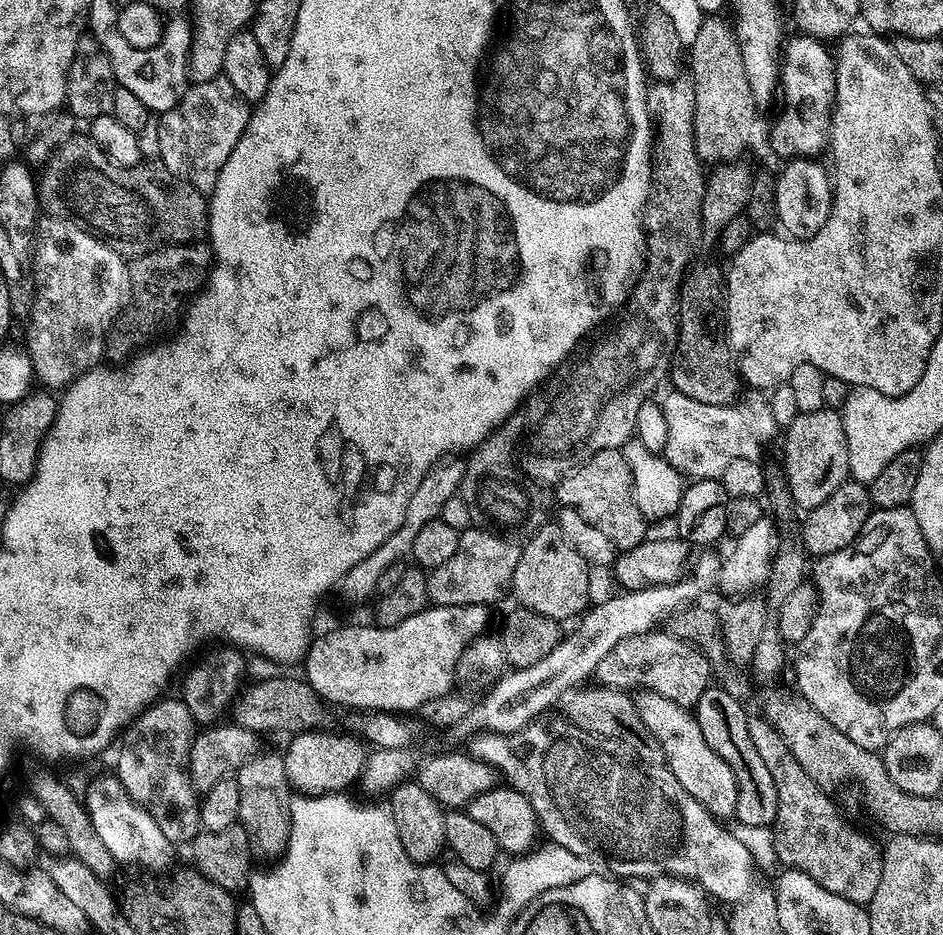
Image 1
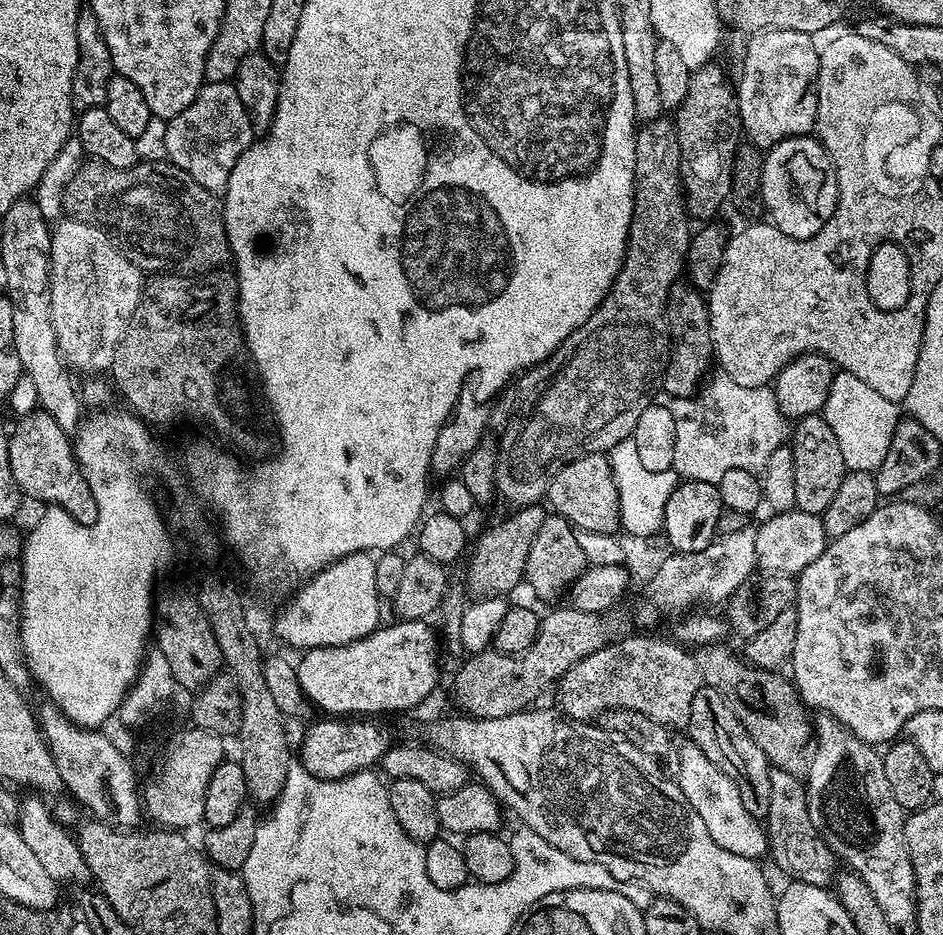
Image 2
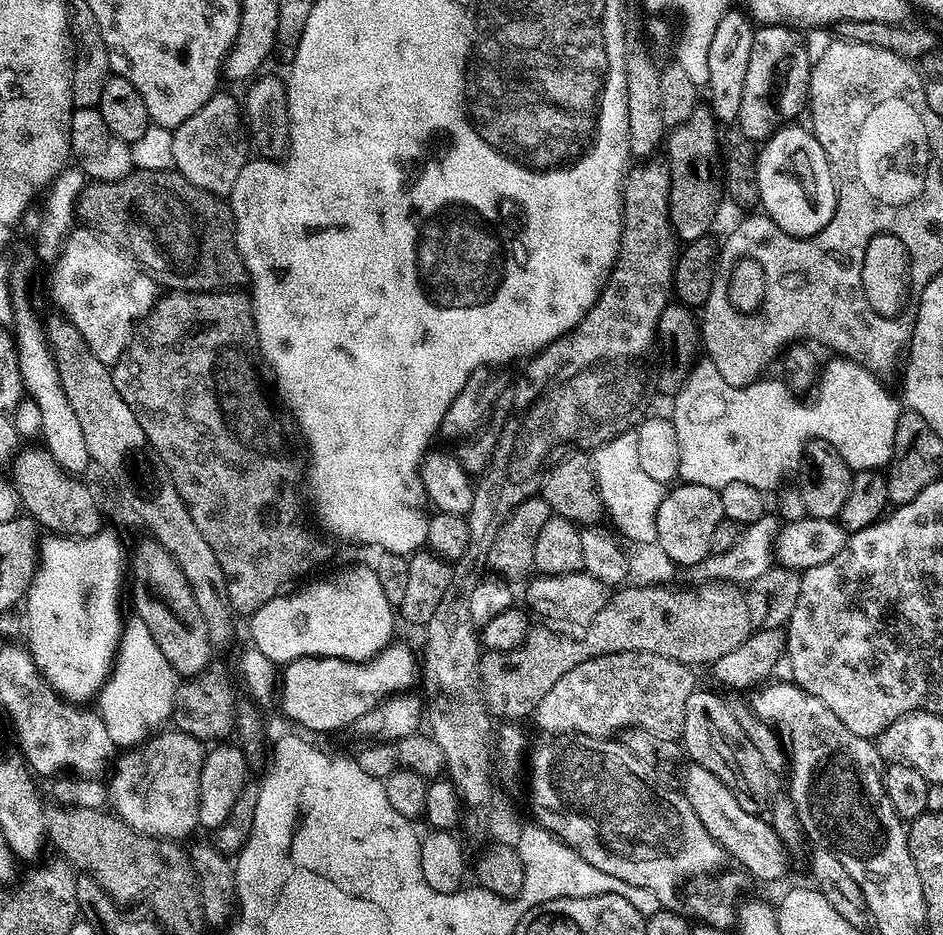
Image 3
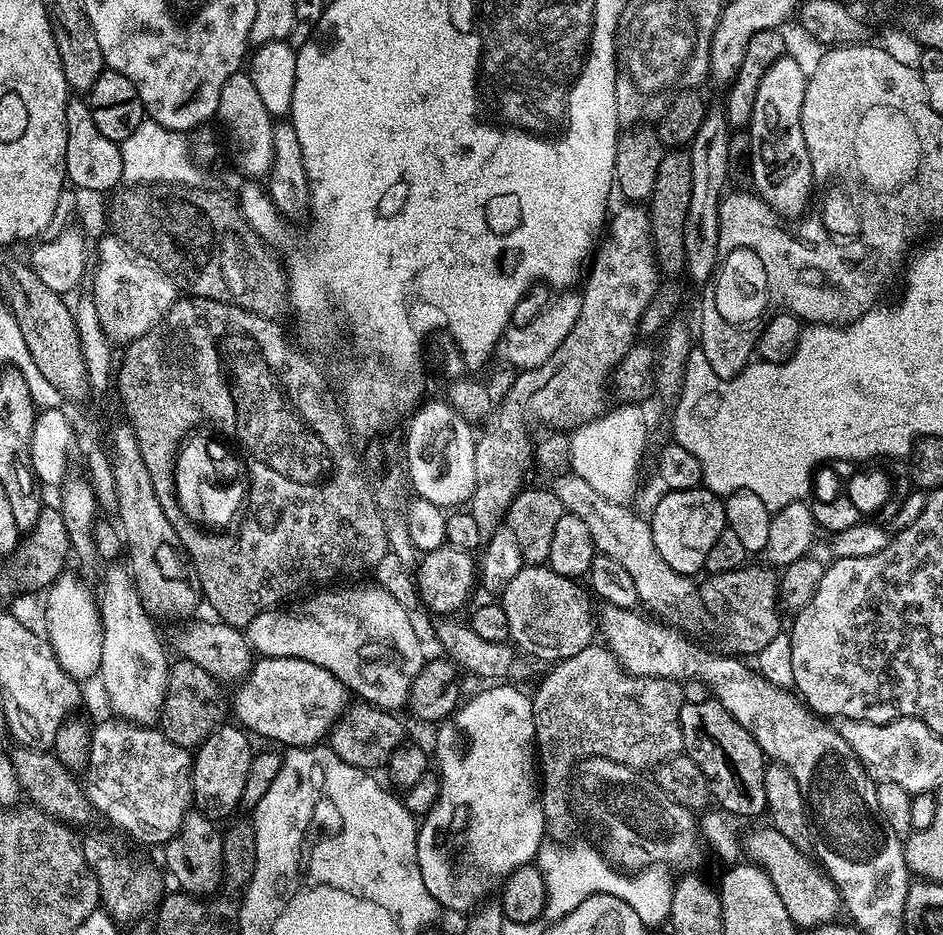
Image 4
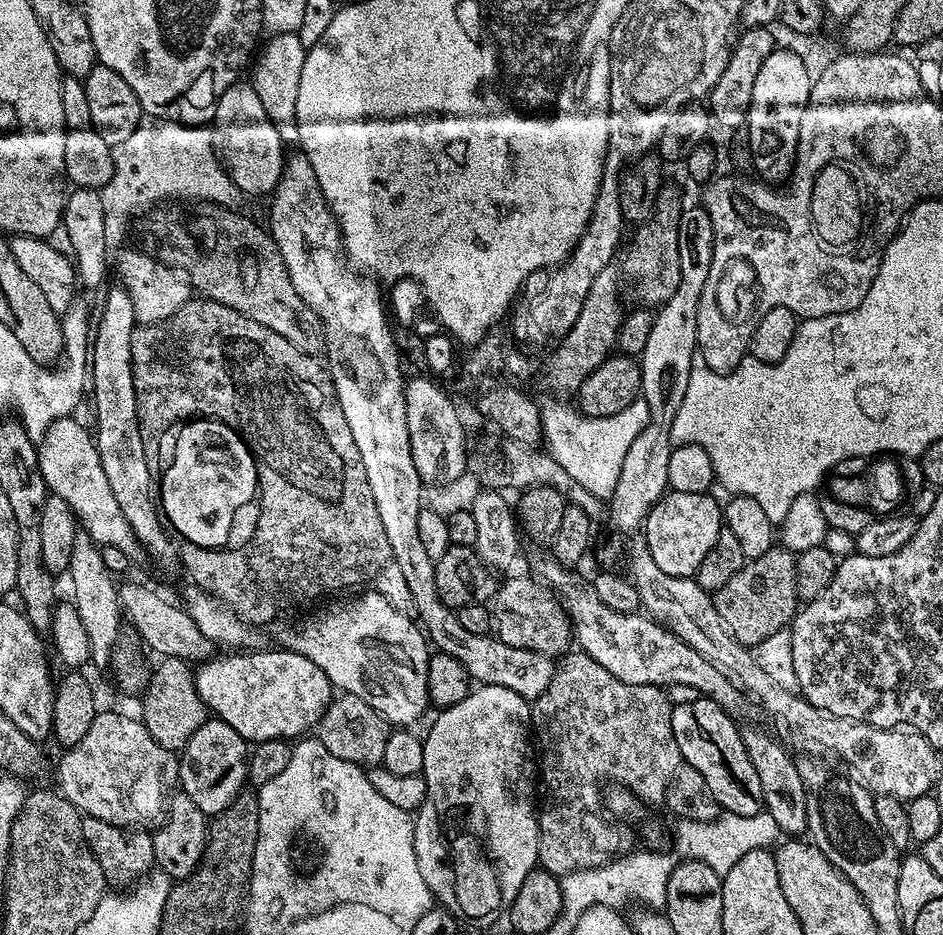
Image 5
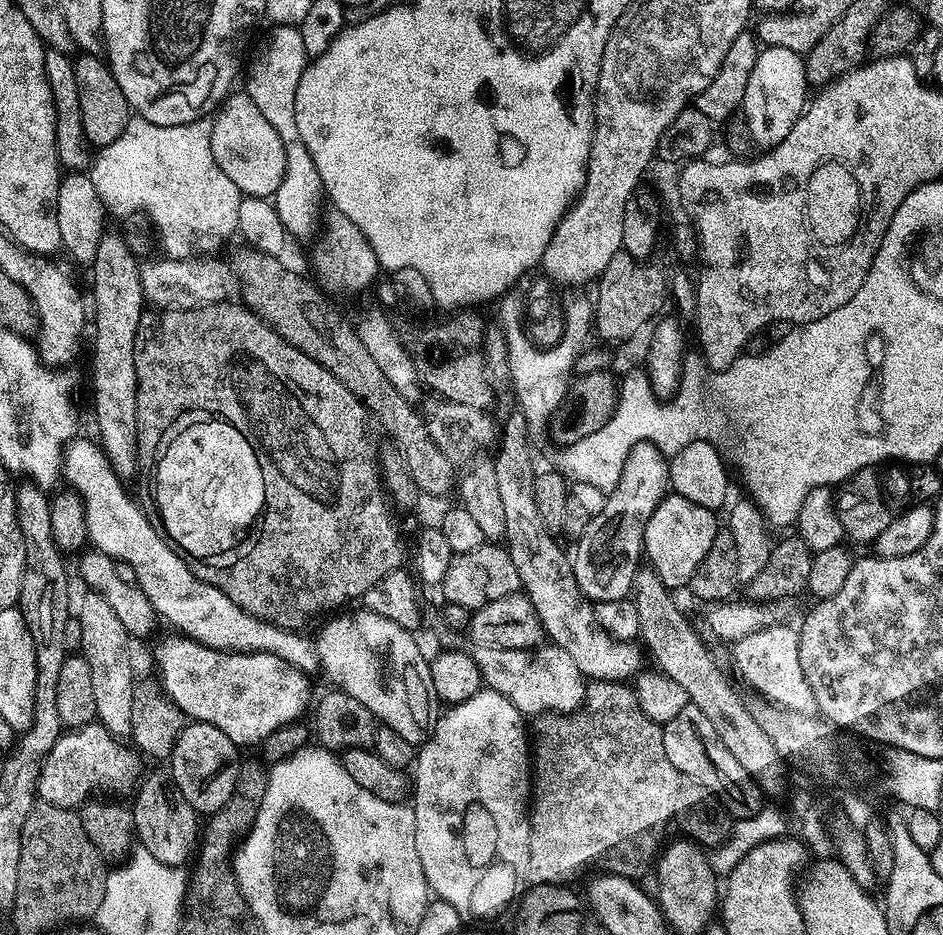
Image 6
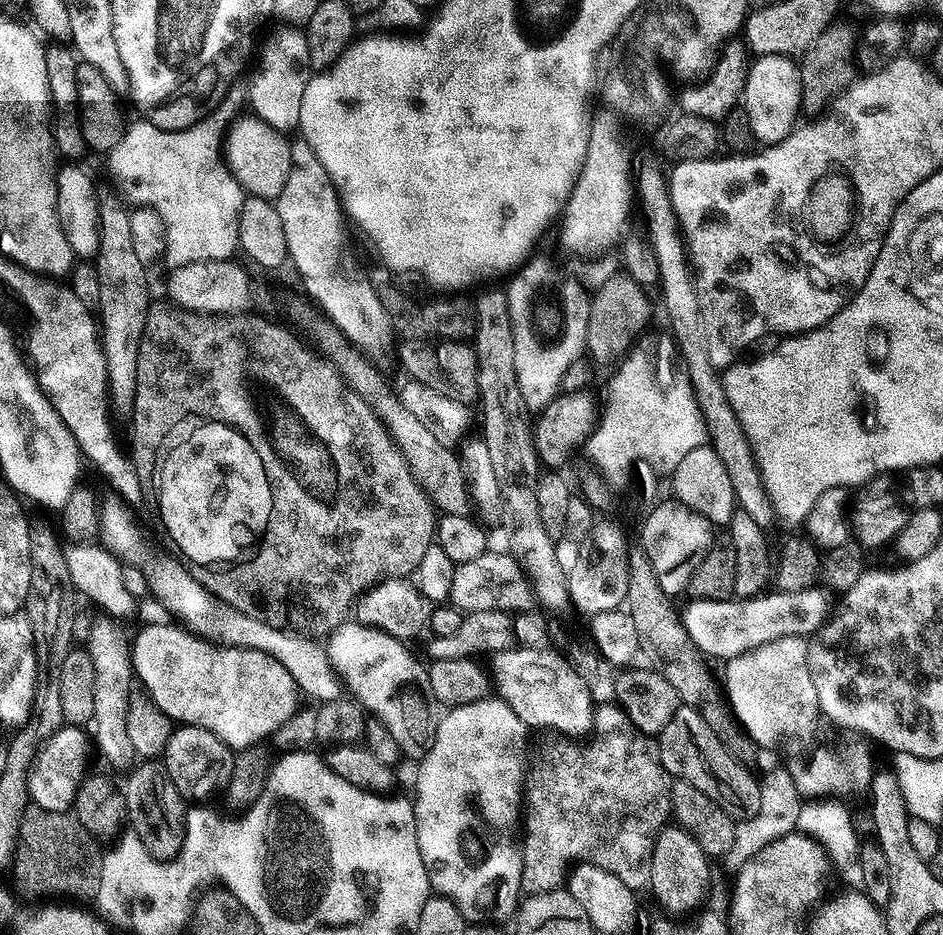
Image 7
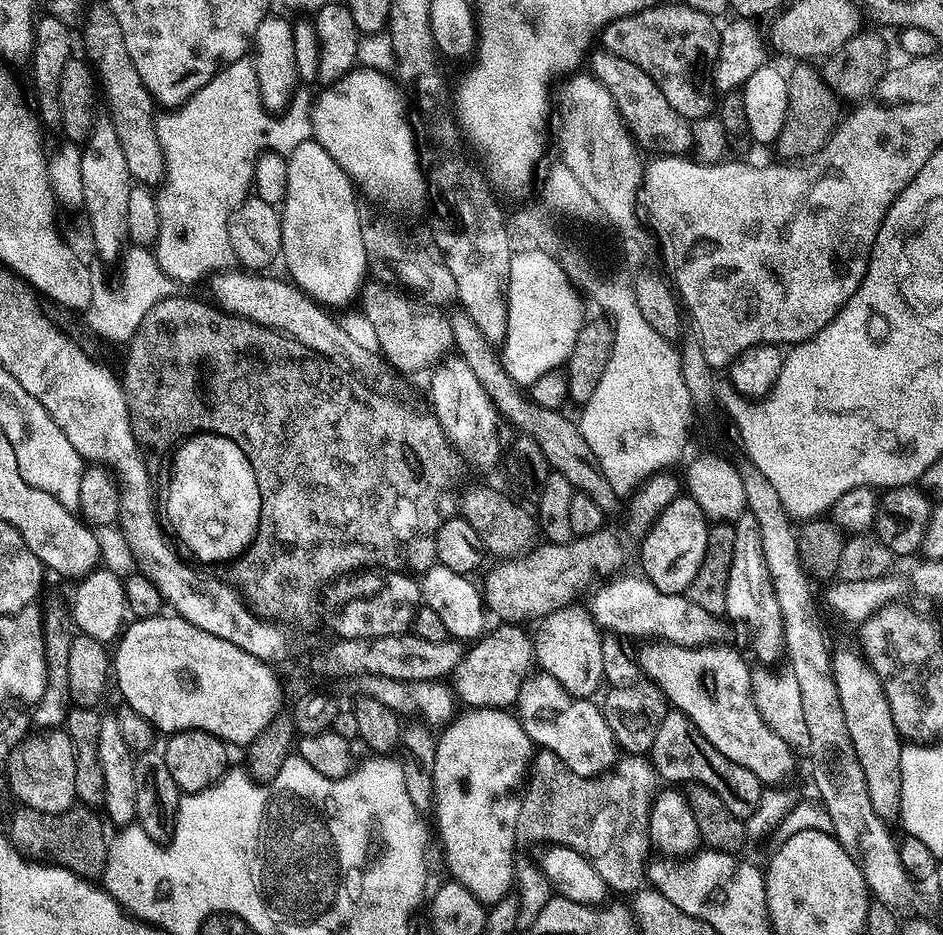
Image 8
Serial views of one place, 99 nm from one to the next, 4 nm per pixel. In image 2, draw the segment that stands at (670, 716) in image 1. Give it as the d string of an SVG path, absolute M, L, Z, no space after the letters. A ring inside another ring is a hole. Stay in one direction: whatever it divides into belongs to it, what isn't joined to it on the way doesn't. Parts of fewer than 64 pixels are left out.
M691 738L677 743L674 748L674 761L676 760L676 773L674 779L679 784L682 794L686 794L686 802L694 806L698 818L710 830L710 838L722 846L722 850L730 850L730 854L742 854L742 858L759 861L760 855L768 852L768 833L765 825L757 817L742 806L742 794L738 794L738 786L725 772L718 770L702 750Z

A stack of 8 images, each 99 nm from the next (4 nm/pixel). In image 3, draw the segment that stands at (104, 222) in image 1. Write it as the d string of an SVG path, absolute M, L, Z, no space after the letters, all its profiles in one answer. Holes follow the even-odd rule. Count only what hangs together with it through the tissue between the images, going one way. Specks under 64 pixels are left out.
M133 170L121 180L85 183L78 216L85 225L120 245L141 268L151 272L163 287L165 284L165 289L199 294L245 283L231 207L219 196L194 190L175 170Z

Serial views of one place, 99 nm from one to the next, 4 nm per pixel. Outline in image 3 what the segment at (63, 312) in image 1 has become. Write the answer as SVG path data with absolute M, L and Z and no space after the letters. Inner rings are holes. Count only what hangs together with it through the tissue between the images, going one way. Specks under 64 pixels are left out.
M76 226L68 234L68 239L64 241L64 249L60 252L60 259L55 261L54 267L56 268L52 272L52 296L56 299L56 304L61 308L63 319L72 321L72 324L78 330L78 334L82 334L84 341L90 346L90 350L98 358L98 362L107 364L109 366L116 363L116 359L119 358L126 350L126 346L132 341L132 334L136 330L136 325L144 319L145 316L151 312L152 307L156 305L158 299L158 281L151 272L141 268L135 258L133 258L128 252L125 252L123 248L118 244L112 243L107 236L102 232L97 232L95 228L91 226Z

